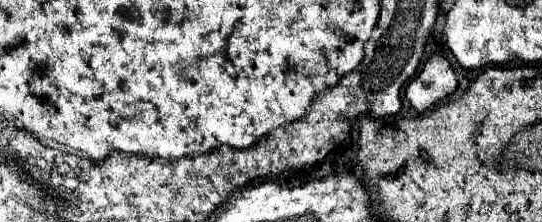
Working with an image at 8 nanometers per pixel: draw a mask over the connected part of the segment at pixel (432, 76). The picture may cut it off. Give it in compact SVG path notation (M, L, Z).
M433 54L417 78L413 78L407 86L407 100L417 112L425 112L427 108L441 102L445 96L455 92L457 78L447 58L441 54Z

